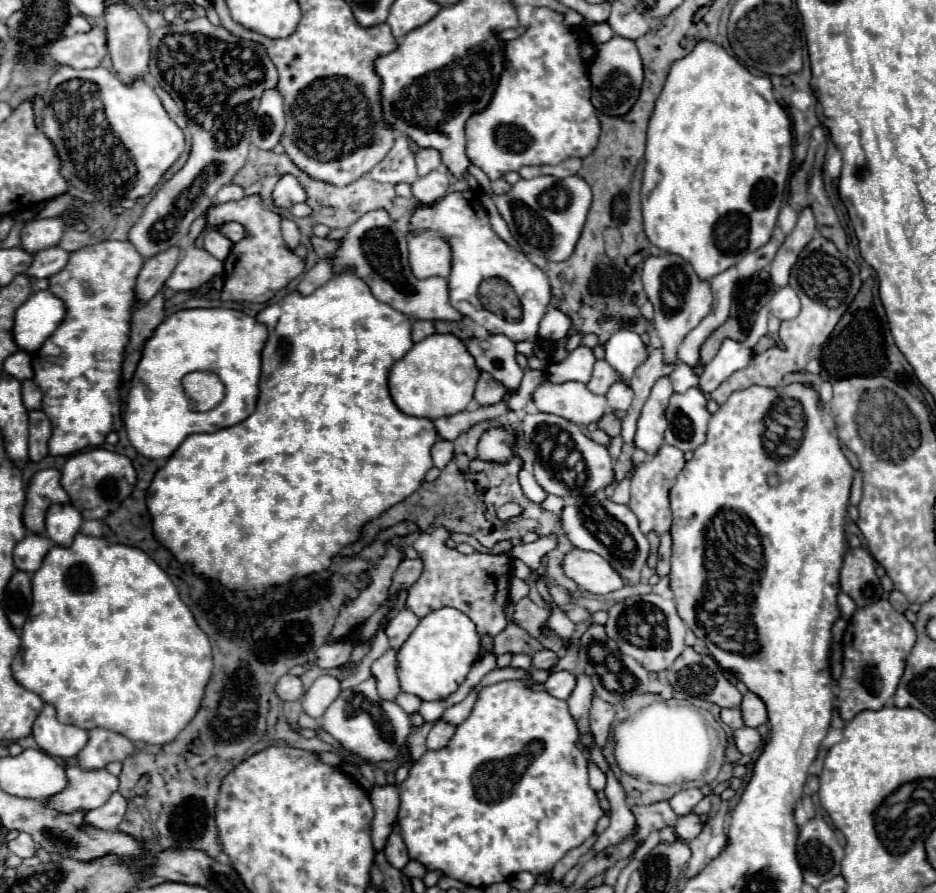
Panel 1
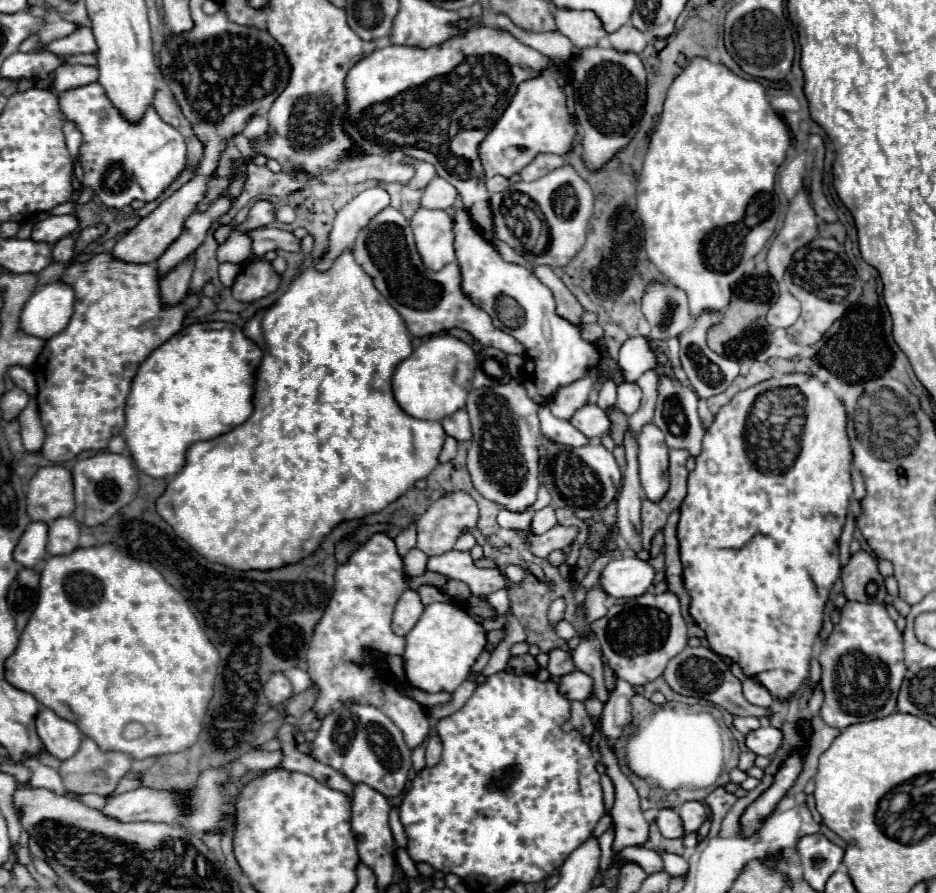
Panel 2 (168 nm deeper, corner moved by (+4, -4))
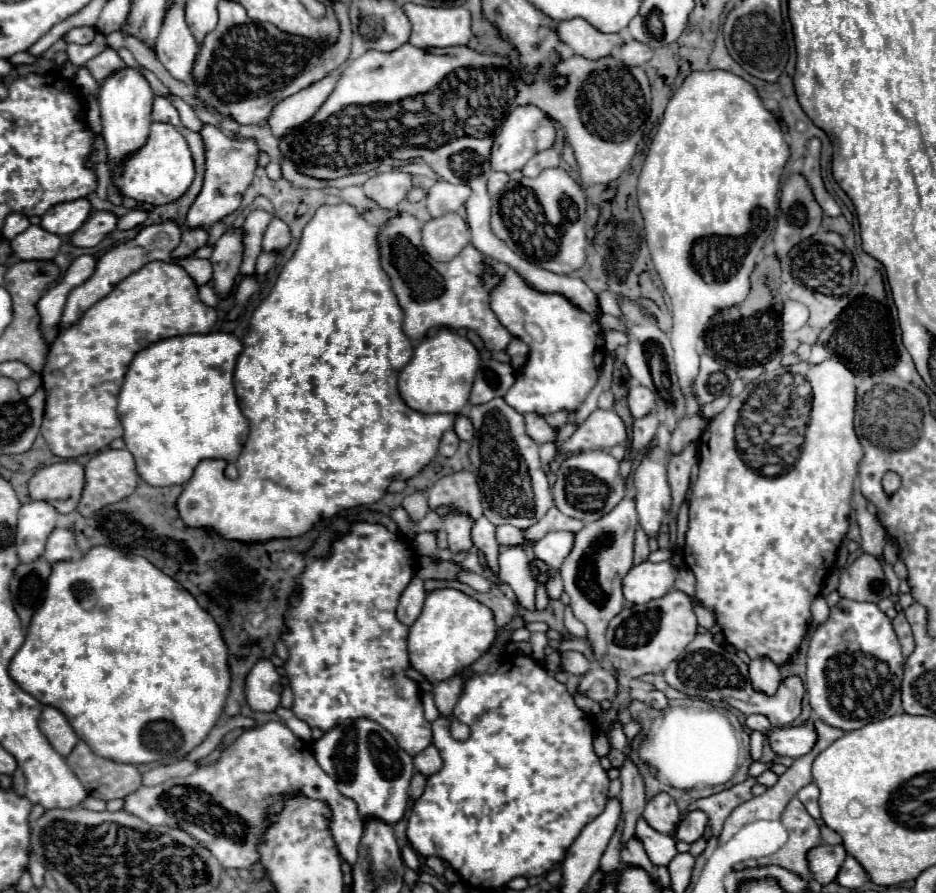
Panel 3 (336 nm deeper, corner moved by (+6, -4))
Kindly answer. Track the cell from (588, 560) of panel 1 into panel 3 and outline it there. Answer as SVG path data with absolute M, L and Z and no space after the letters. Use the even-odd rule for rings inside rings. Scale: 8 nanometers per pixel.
M646 560L638 566L632 566L626 578L622 578L624 598L632 604L650 602L670 592L674 578L676 578L676 568L670 562L652 564Z

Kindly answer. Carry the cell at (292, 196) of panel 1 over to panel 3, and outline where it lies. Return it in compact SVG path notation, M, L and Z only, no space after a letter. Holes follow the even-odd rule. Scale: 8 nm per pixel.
M230 228L222 234L222 238L214 244L210 262L214 266L214 290L218 296L228 296L234 278L238 276L238 268L242 262L244 252L244 230L242 228Z

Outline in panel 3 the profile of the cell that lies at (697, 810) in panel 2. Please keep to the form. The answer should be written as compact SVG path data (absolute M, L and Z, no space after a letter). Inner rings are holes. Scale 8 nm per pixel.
M692 810L684 816L684 820L680 822L678 830L676 830L676 840L688 842L692 844L694 840L698 840L704 834L704 828L708 824L708 818L702 810Z

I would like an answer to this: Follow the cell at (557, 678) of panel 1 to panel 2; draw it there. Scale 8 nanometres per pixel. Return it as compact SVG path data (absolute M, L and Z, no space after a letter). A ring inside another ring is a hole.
M574 670L572 674L566 674L560 680L560 690L564 690L564 696L568 700L582 700L584 702L594 694L594 680L588 674Z

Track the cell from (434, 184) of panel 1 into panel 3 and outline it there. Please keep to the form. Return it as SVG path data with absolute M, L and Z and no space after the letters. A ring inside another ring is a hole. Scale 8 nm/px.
M438 180L428 190L428 212L430 216L444 216L448 212L456 212L470 196L468 186L456 186L446 180Z

